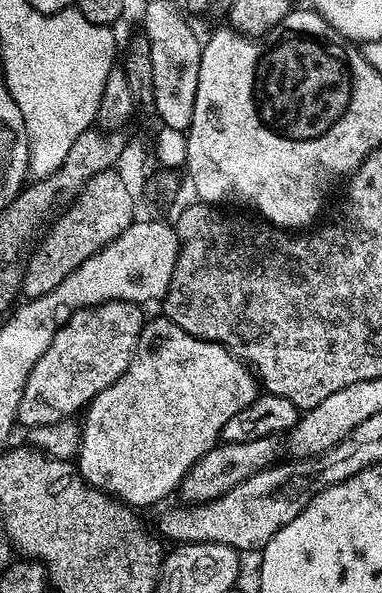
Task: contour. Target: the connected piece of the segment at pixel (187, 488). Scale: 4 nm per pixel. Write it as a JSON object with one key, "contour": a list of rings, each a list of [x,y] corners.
{"contour":[[[275,436],[254,438],[254,442],[217,443],[216,447],[202,454],[202,458],[198,458],[180,479],[178,495],[180,494],[184,504],[205,504],[216,500],[222,494],[234,490],[234,486],[246,482],[246,478],[277,463],[279,456],[276,455],[279,454],[280,448],[282,452],[281,441]]]}

